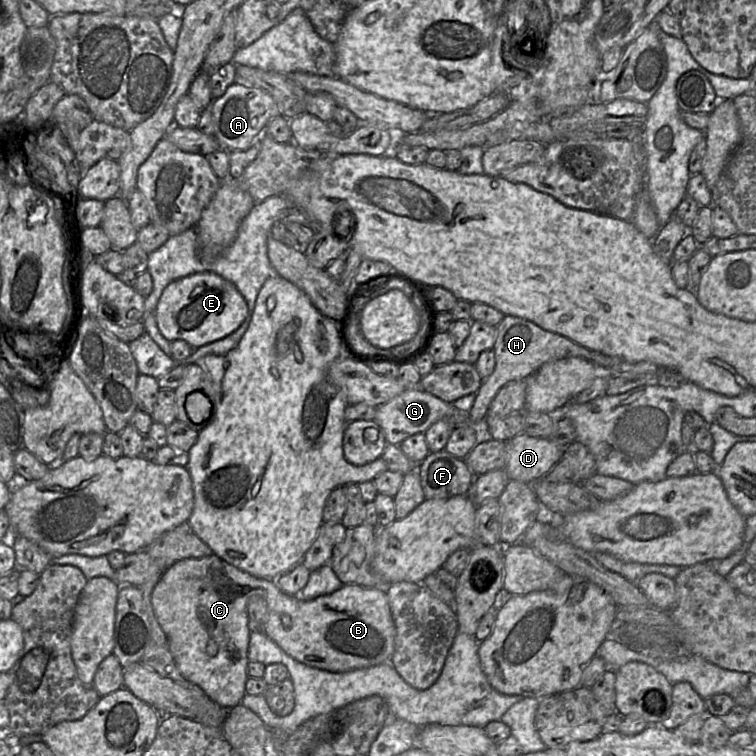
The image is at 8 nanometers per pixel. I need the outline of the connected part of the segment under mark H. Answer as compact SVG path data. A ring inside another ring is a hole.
M505 315L496 326L496 330L496 340L492 349L495 355L494 370L487 378L482 379L472 408L466 414L468 421L479 426L479 428L486 418L493 398L508 382L524 380L544 363L552 360L582 357L590 361L593 359L593 354L599 353L589 350L562 335L544 330L531 321L516 316Z

